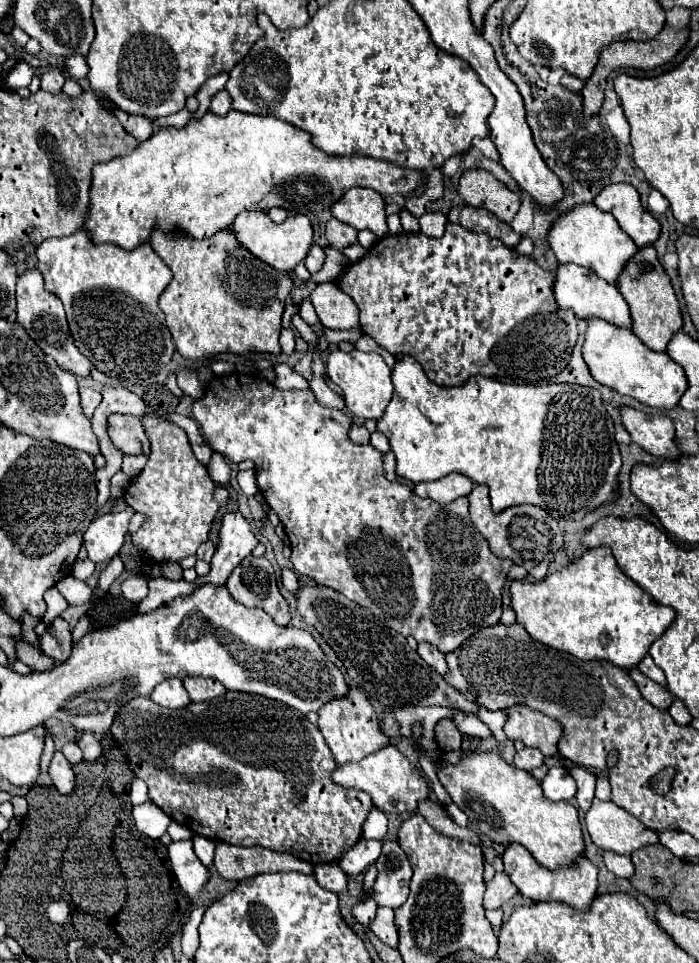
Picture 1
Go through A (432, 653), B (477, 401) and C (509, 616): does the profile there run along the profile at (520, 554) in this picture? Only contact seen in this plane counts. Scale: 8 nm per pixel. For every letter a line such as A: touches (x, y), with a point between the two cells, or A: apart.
A: apart
B: touches (513, 505)
C: apart

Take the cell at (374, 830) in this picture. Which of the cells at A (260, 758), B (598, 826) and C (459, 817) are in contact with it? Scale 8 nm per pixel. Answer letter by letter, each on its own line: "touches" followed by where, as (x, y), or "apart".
A: touches (363, 822)
B: apart
C: apart

